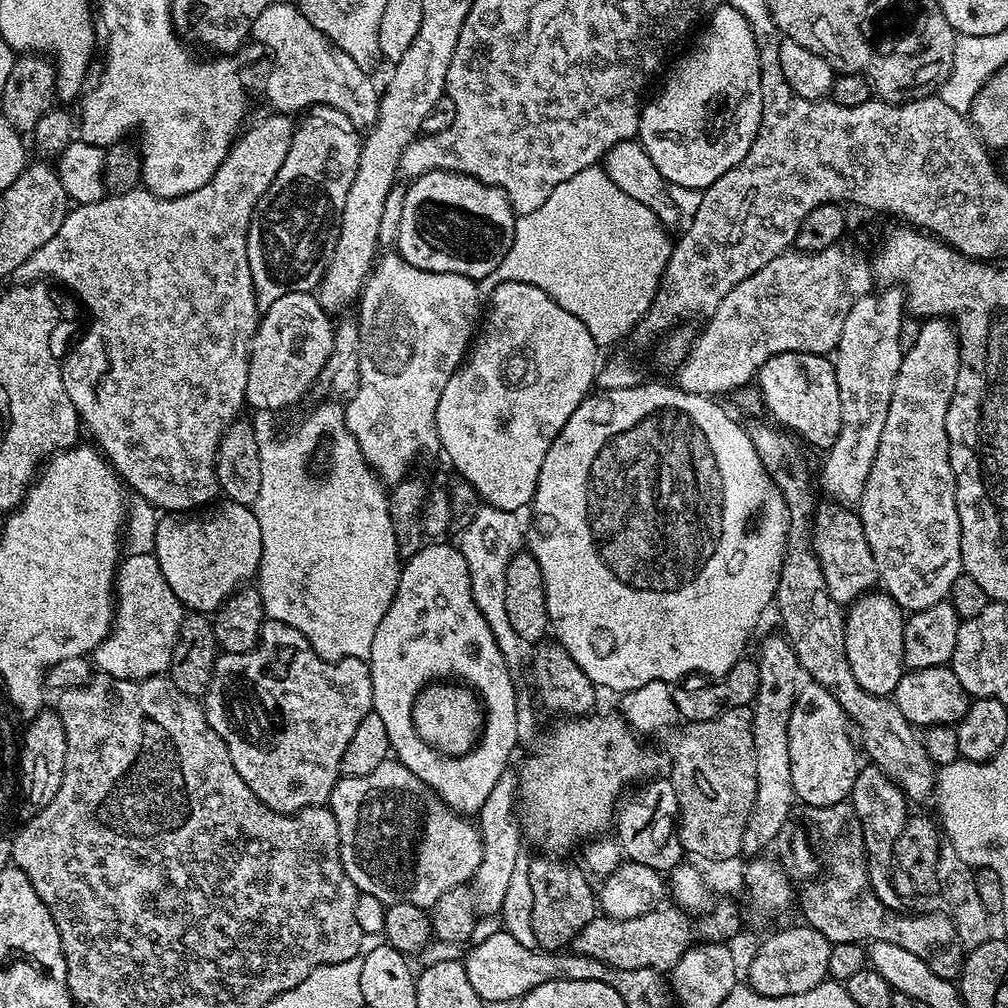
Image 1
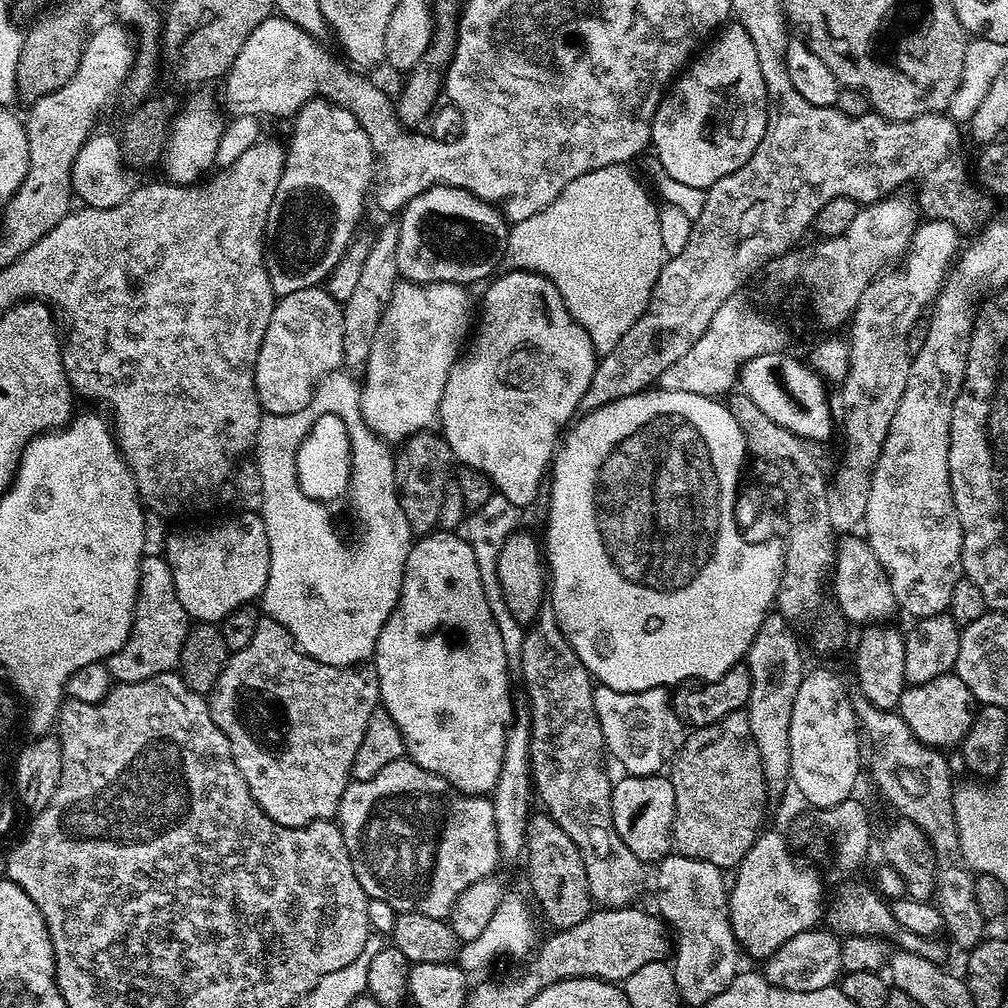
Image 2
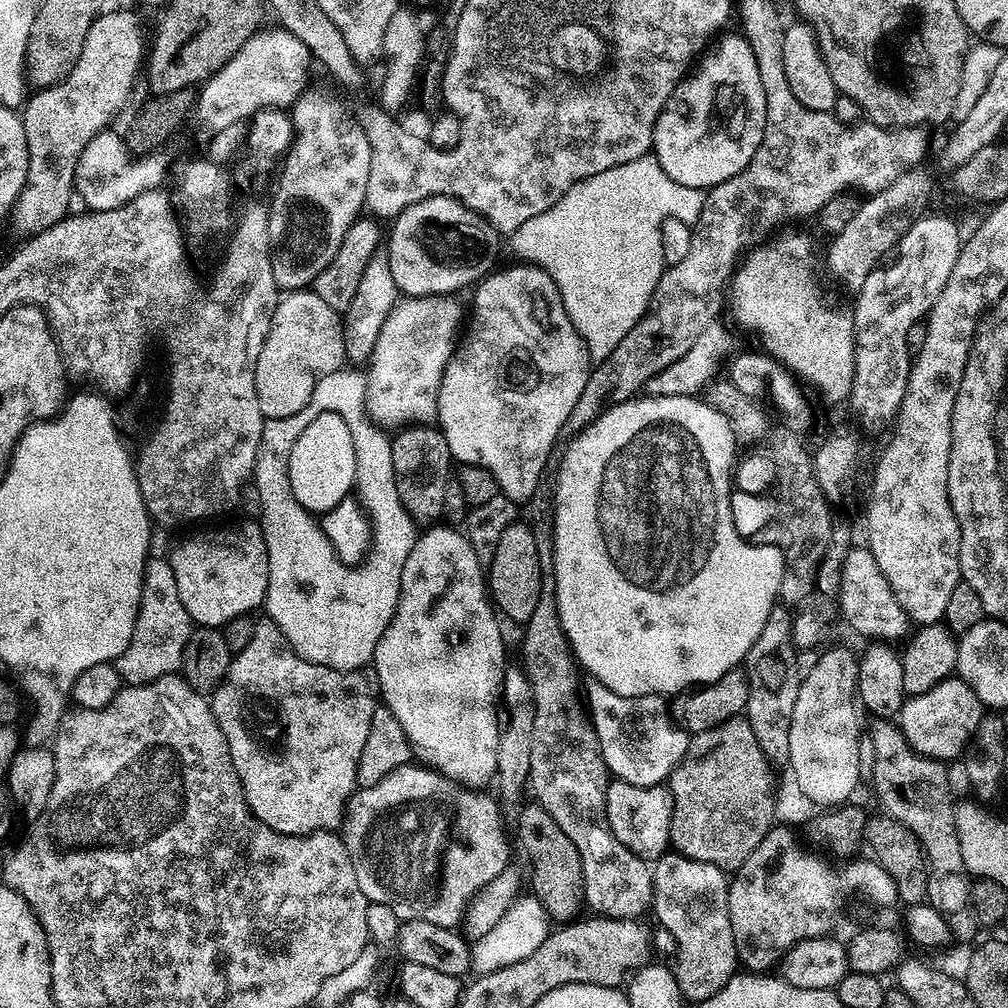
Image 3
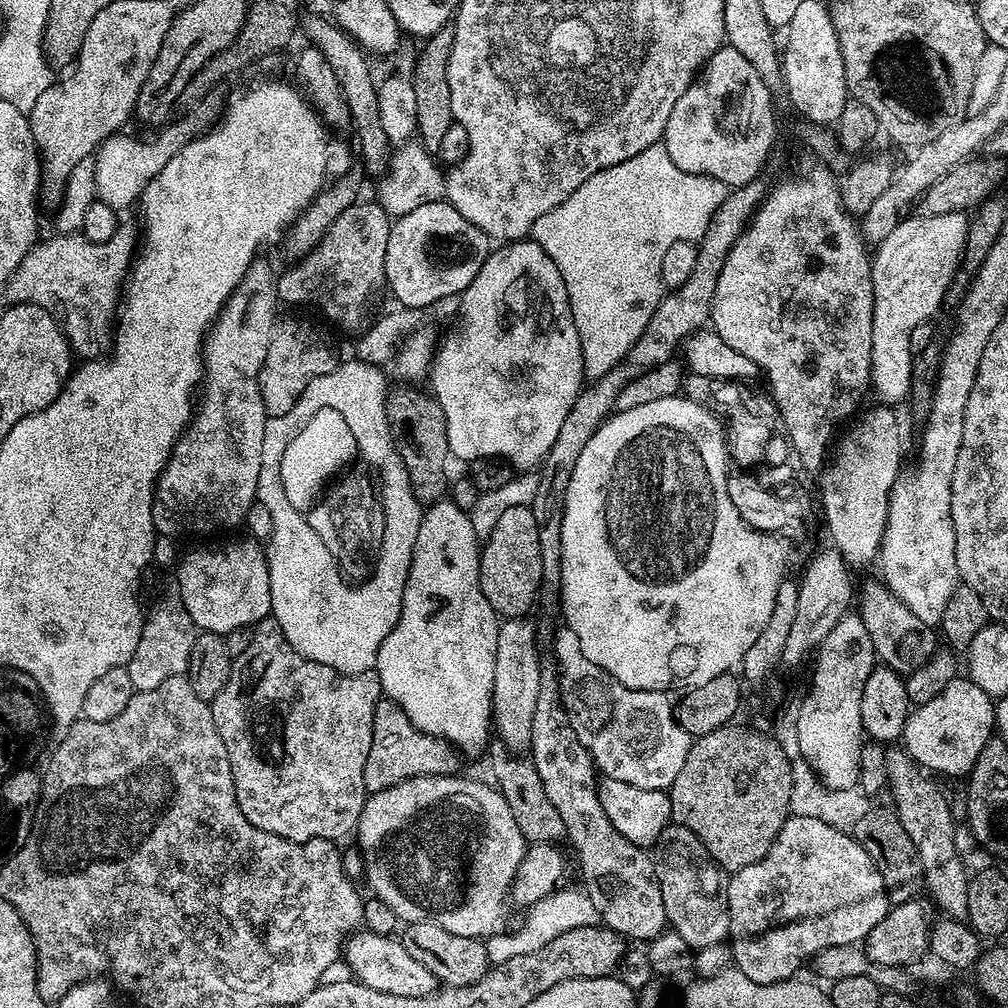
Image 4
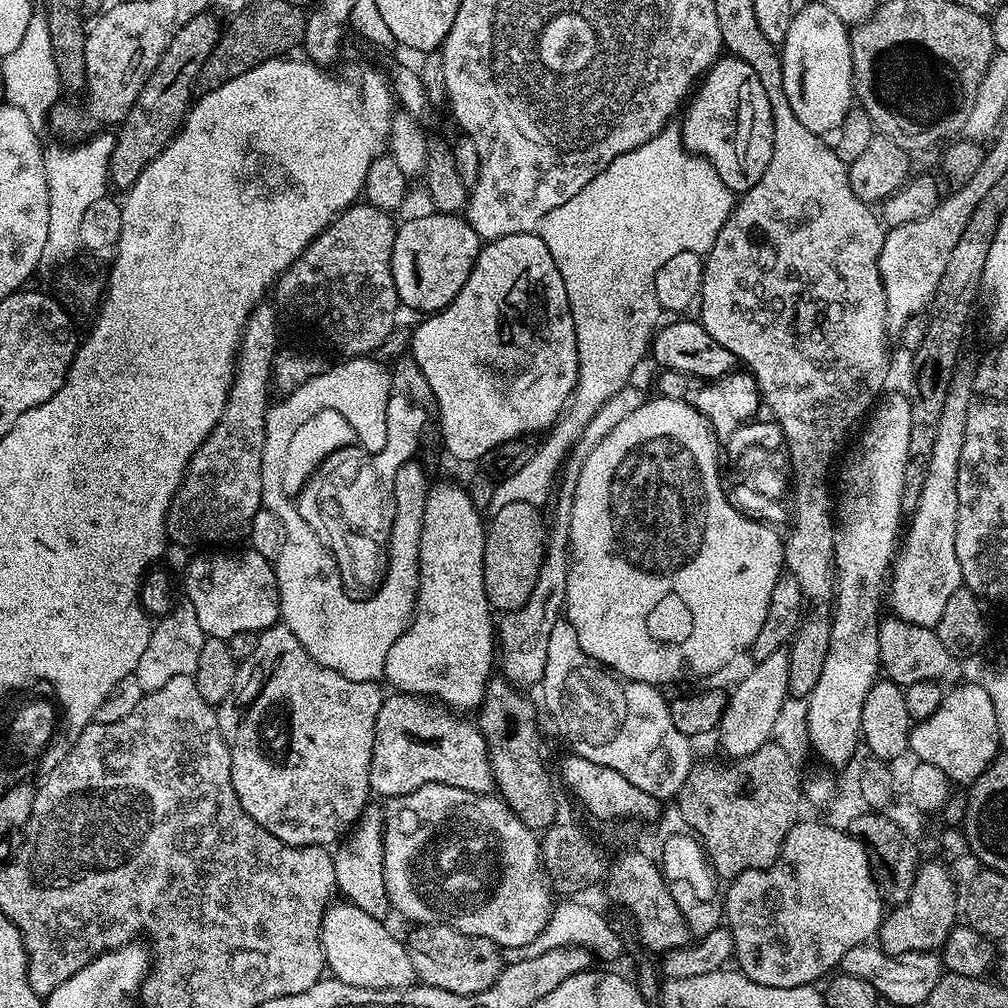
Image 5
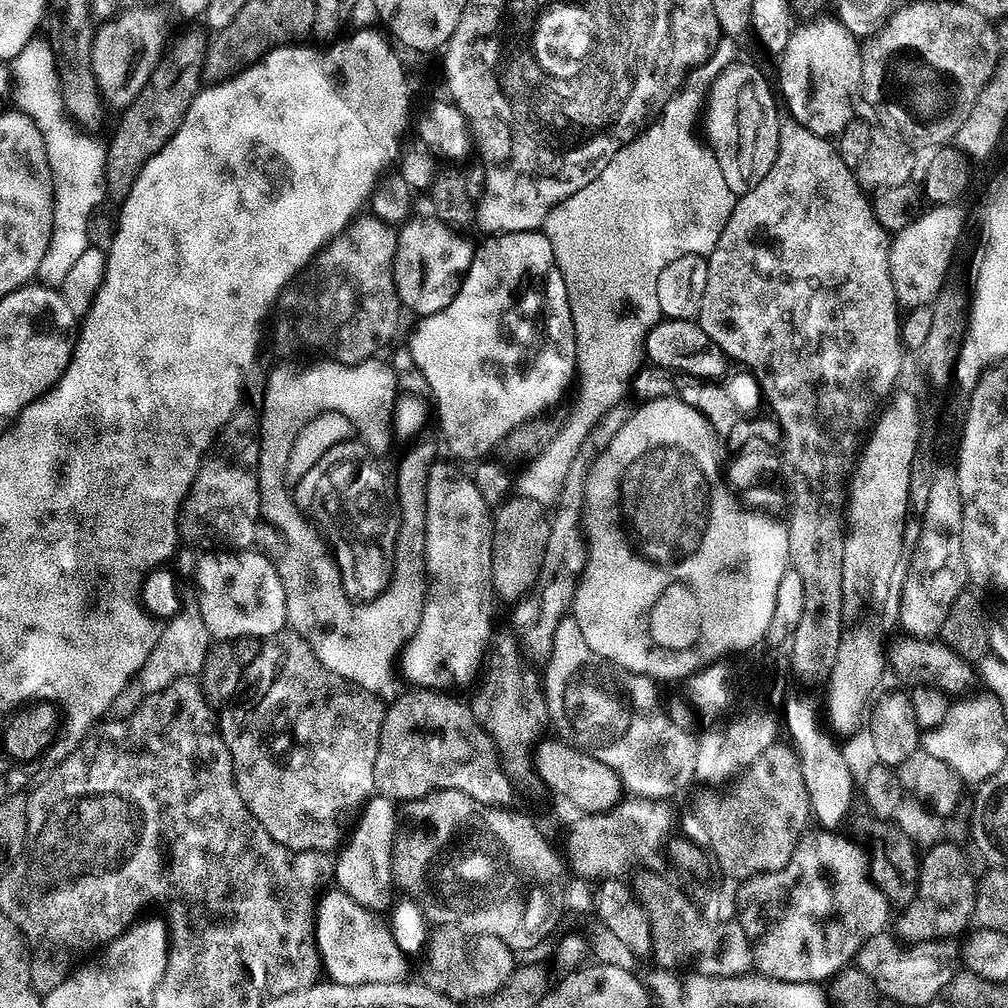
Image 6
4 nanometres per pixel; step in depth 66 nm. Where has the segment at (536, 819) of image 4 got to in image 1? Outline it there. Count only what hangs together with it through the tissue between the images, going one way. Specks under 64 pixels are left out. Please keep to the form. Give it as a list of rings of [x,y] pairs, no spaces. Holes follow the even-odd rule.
[[[533,855],[529,862],[530,885],[534,892],[534,935],[541,949],[564,950],[598,915],[598,892],[594,886],[592,889],[593,881],[583,867],[575,868],[572,864],[563,864],[560,861],[563,859],[539,855]]]

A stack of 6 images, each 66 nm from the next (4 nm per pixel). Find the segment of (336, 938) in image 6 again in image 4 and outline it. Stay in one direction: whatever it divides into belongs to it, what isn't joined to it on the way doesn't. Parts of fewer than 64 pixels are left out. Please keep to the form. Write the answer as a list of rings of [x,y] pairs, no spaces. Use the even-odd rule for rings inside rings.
[[[357,930],[348,937],[343,949],[343,959],[348,959],[348,968],[359,983],[368,988],[382,990],[386,994],[398,994],[402,998],[422,998],[437,991],[438,981],[422,962],[410,958],[406,946],[399,939],[383,936],[367,930]]]

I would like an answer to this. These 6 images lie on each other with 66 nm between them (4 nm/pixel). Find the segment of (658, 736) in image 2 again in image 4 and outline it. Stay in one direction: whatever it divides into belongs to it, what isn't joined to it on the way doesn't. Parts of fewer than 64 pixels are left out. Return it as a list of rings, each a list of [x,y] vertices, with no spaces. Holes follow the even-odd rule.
[[[566,626],[561,627],[561,632],[556,636],[554,663],[560,681],[560,699],[571,719],[574,734],[578,734],[582,746],[586,746],[586,750],[592,755],[592,763],[597,769],[607,779],[630,782],[630,786],[638,786],[642,790],[663,792],[671,788],[674,778],[678,778],[678,770],[682,770],[682,762],[686,762],[693,737],[688,736],[682,726],[678,726],[669,693],[622,686],[622,682],[602,670],[602,666],[594,666],[594,662],[590,662],[590,658],[582,654],[582,646],[578,646],[578,634],[574,634],[574,630]]]

